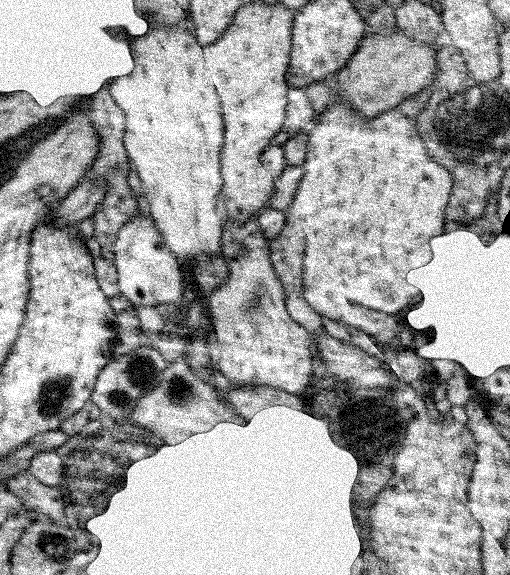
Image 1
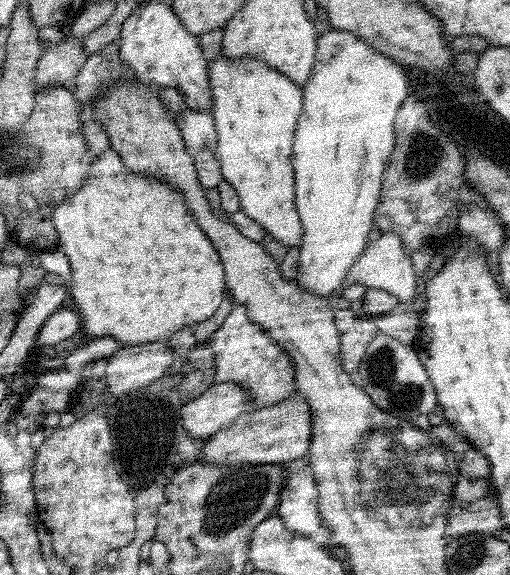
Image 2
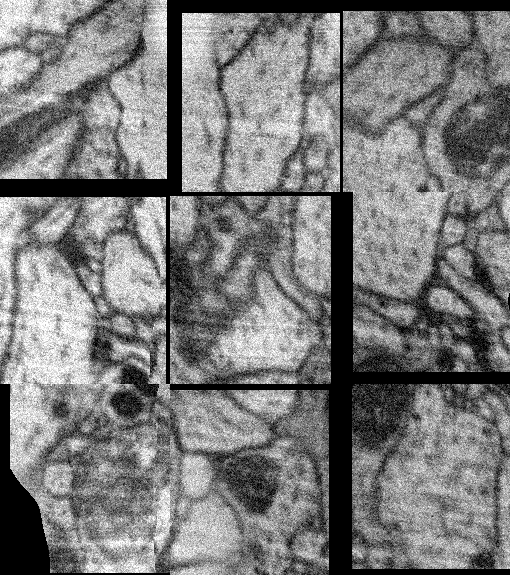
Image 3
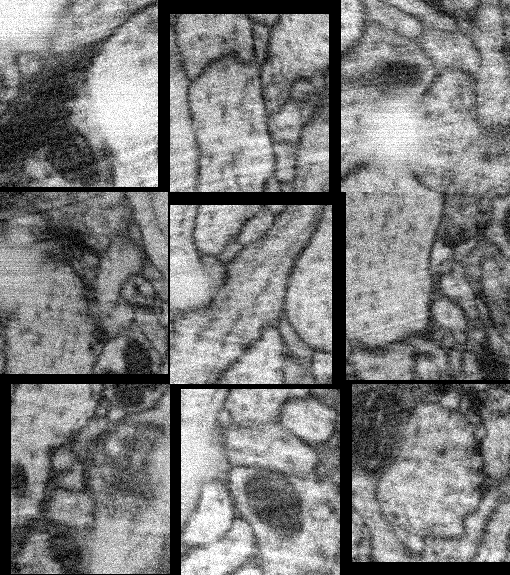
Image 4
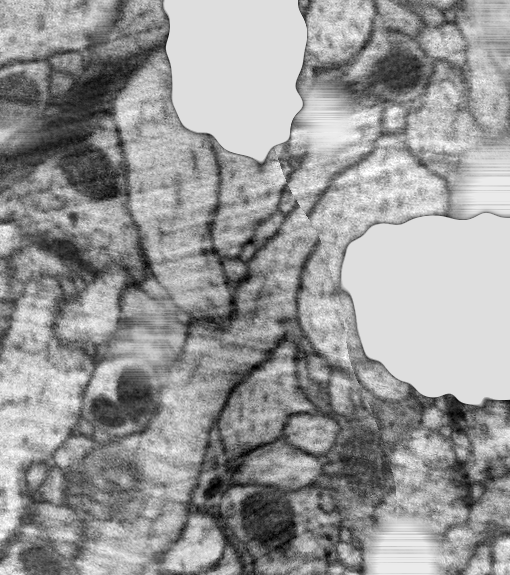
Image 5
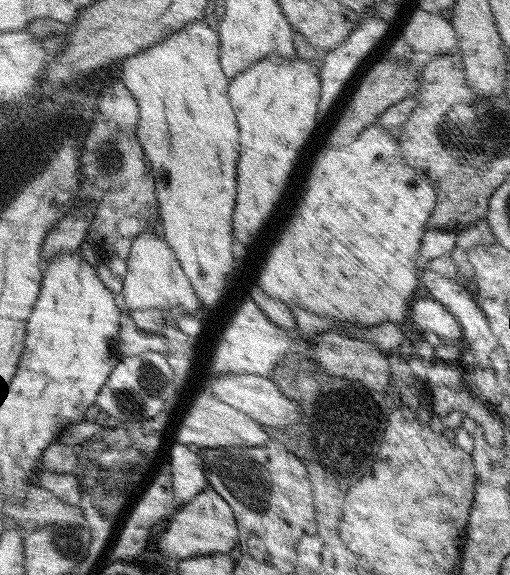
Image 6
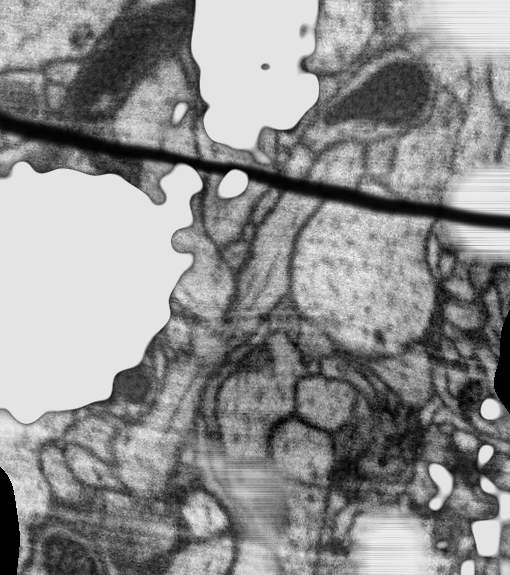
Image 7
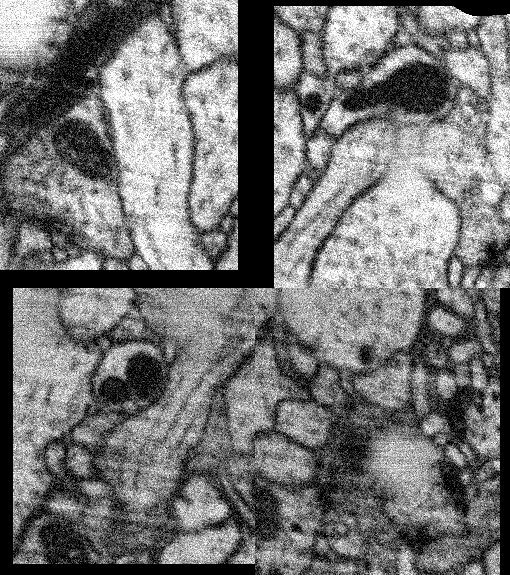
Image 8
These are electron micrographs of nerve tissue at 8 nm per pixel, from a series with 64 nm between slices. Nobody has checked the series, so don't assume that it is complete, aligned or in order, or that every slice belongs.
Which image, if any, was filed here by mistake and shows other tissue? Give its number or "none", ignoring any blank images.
none

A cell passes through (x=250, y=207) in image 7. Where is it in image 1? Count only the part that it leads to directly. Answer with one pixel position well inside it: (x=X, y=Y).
(x=246, y=67)

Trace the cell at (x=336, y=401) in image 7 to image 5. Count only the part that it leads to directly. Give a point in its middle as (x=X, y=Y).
(x=317, y=434)

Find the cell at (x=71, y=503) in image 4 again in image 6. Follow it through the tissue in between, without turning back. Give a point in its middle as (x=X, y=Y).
(x=42, y=508)

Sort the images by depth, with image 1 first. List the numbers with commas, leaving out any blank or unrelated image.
1, 3, 6, 2, 4, 5, 8, 7

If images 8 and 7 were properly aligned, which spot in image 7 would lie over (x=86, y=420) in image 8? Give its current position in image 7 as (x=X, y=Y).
(x=76, y=420)

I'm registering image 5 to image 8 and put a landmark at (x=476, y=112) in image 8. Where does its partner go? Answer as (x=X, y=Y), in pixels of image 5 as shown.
(x=456, y=90)

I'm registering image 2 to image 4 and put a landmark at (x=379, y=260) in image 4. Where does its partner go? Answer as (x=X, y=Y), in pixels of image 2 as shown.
(x=136, y=271)

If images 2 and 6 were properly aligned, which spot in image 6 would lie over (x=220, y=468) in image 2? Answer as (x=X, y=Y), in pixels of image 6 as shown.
(x=257, y=455)

